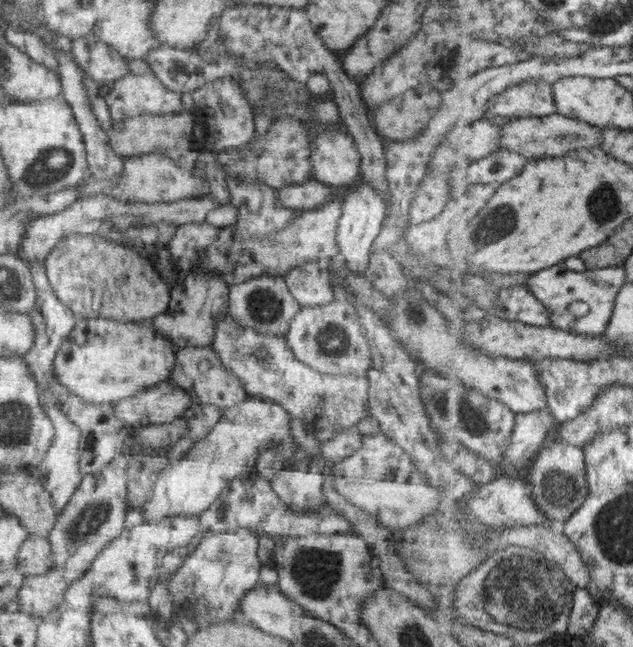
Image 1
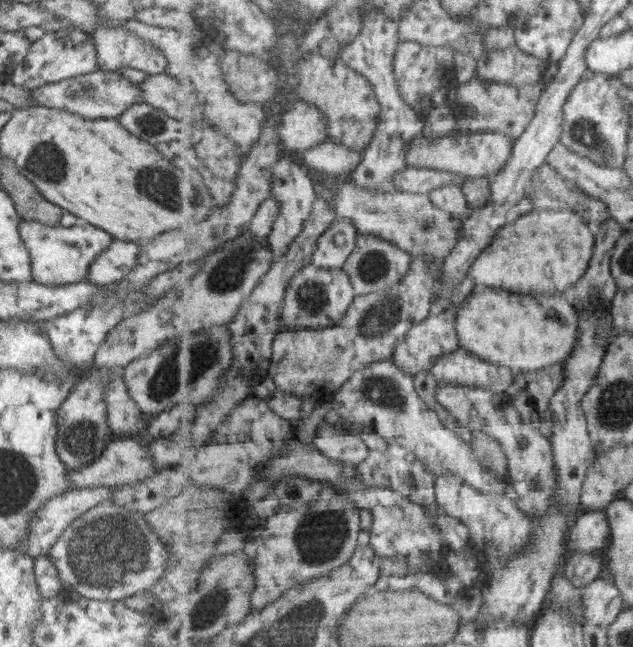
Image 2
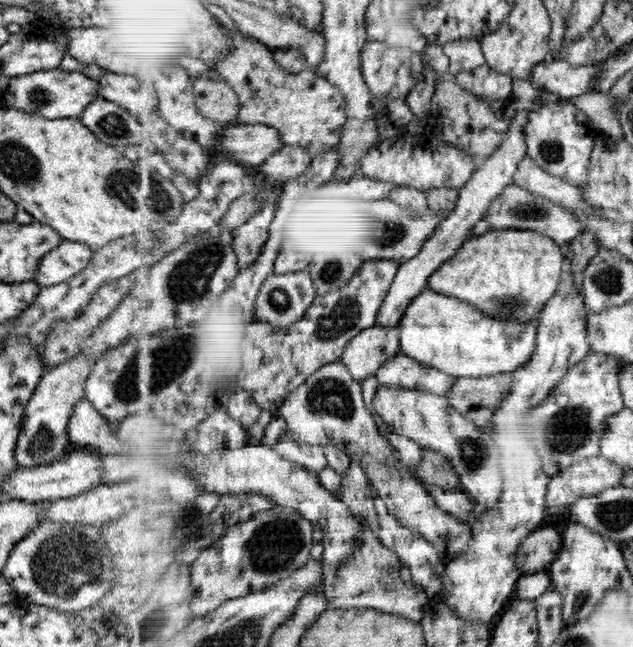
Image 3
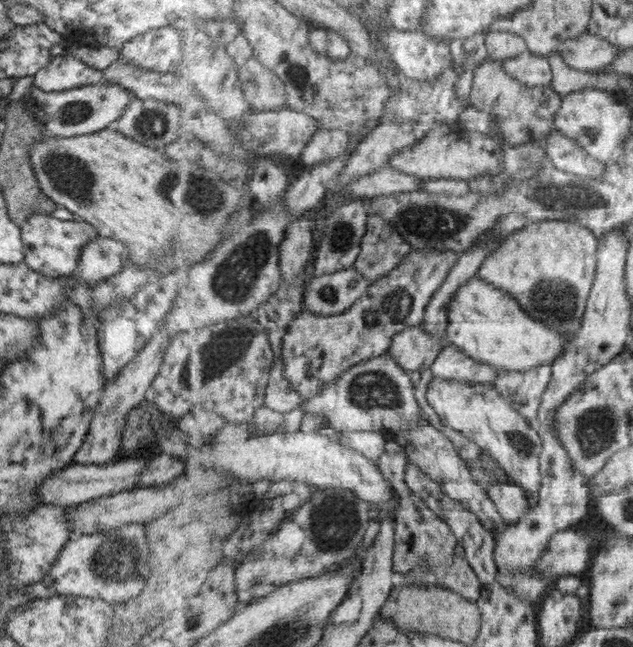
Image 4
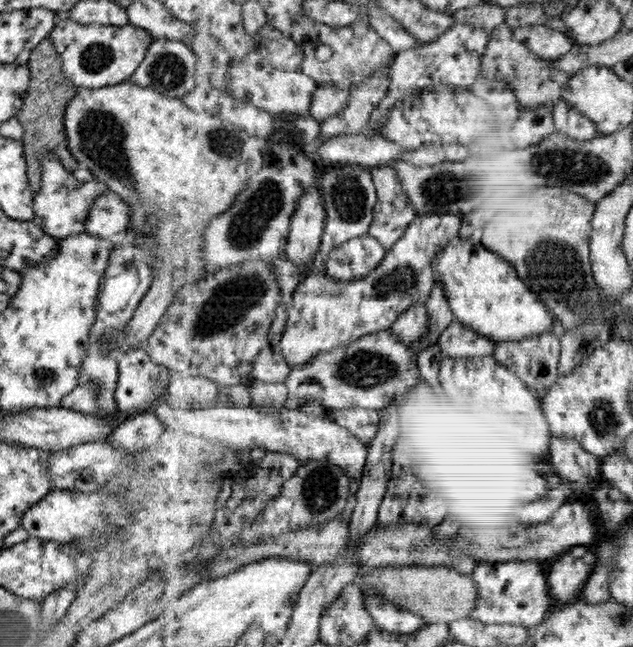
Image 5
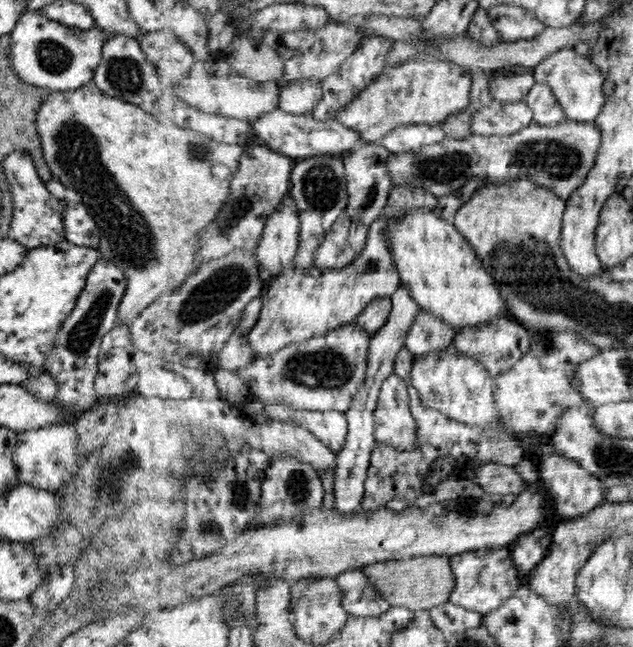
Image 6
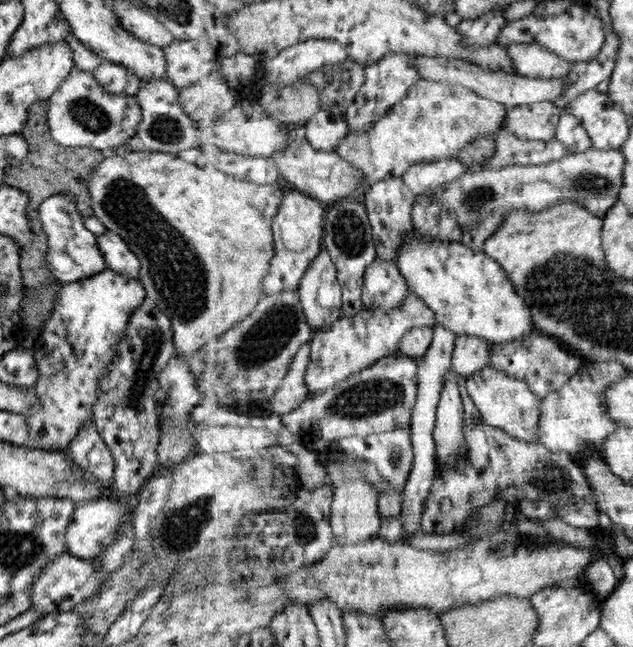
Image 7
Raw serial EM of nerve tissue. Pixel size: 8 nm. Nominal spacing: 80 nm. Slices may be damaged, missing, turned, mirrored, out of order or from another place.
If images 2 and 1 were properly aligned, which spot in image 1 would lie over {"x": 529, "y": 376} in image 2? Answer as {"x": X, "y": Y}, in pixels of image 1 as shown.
{"x": 107, "y": 404}

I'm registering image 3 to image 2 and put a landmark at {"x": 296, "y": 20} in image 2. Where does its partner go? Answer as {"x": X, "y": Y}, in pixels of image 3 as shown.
{"x": 262, "y": 38}

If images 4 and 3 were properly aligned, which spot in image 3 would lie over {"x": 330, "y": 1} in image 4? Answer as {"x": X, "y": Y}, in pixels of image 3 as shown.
{"x": 292, "y": 19}

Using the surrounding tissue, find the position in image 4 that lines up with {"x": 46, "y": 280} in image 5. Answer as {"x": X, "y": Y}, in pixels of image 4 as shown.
{"x": 48, "y": 325}

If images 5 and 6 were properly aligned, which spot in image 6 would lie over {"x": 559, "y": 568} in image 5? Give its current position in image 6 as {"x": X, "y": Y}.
{"x": 519, "y": 554}

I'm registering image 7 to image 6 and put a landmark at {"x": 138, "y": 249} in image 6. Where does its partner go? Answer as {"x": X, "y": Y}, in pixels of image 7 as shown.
{"x": 183, "y": 287}

